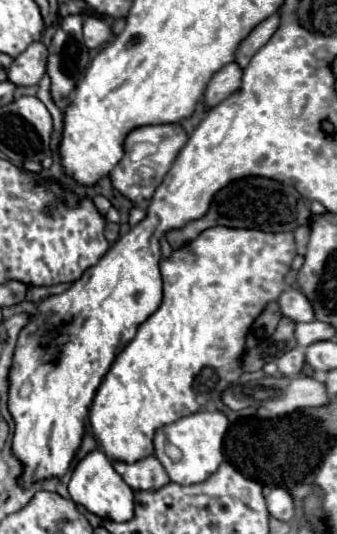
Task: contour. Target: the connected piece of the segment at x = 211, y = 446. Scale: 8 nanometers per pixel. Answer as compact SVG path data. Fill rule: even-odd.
M203 410L203 412L195 412L191 416L179 418L177 422L171 422L171 424L159 428L155 432L155 440L153 440L155 456L159 458L159 462L167 470L171 482L187 486L187 484L207 480L219 468L219 464L223 462L221 446L223 446L223 436L227 432L227 426L229 426L229 422L227 422L227 416L223 412ZM165 440L179 450L177 458L169 458L165 454Z

